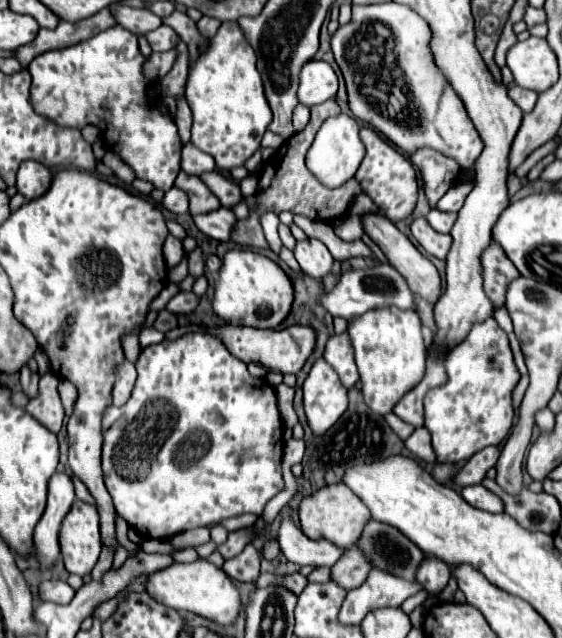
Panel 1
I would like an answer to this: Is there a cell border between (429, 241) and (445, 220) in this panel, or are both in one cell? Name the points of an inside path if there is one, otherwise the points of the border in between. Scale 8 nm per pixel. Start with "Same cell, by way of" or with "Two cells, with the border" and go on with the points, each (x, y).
Two cells, with the border (425, 217), (427, 220), (429, 220), (430, 225), (433, 226), (435, 230), (438, 230), (440, 233), (449, 234)

